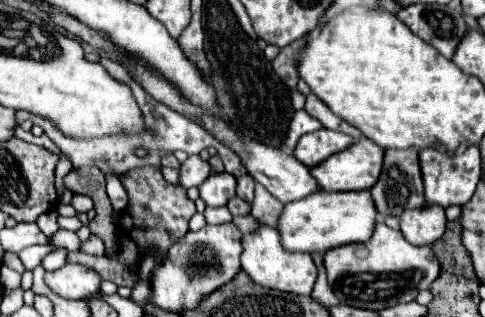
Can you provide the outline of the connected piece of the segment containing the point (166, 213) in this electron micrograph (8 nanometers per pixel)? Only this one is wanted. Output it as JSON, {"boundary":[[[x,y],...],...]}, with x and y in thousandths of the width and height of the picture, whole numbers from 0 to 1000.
{"boundary":[[[311,524],[282,530],[282,536],[249,555],[249,568],[254,568],[254,587],[266,612],[266,650],[249,675],[249,694],[241,707],[241,744],[245,744],[245,770],[249,770],[245,808],[221,814],[221,808],[184,808],[175,795],[146,795],[146,801],[138,801],[138,826],[188,845],[192,858],[200,858],[208,871],[208,883],[229,883],[241,902],[274,909],[287,883],[282,839],[291,833],[295,801],[311,776],[324,770],[328,795],[332,795],[332,820],[336,820],[348,776],[361,770],[373,744],[381,744],[386,713],[390,713],[390,688],[402,675],[402,644],[386,625],[381,593],[340,574],[332,543]]]}

